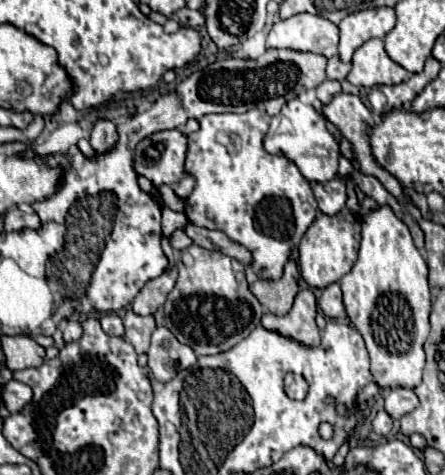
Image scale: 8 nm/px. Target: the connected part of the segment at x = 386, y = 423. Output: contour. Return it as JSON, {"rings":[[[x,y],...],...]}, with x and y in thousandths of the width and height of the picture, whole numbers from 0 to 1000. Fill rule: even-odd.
{"rings":[[[852,865],[847,874],[843,874],[843,882],[838,882],[838,907],[843,912],[852,912],[852,916],[870,916],[874,907],[879,907],[879,899],[883,899],[883,882],[865,869],[865,865]]]}

